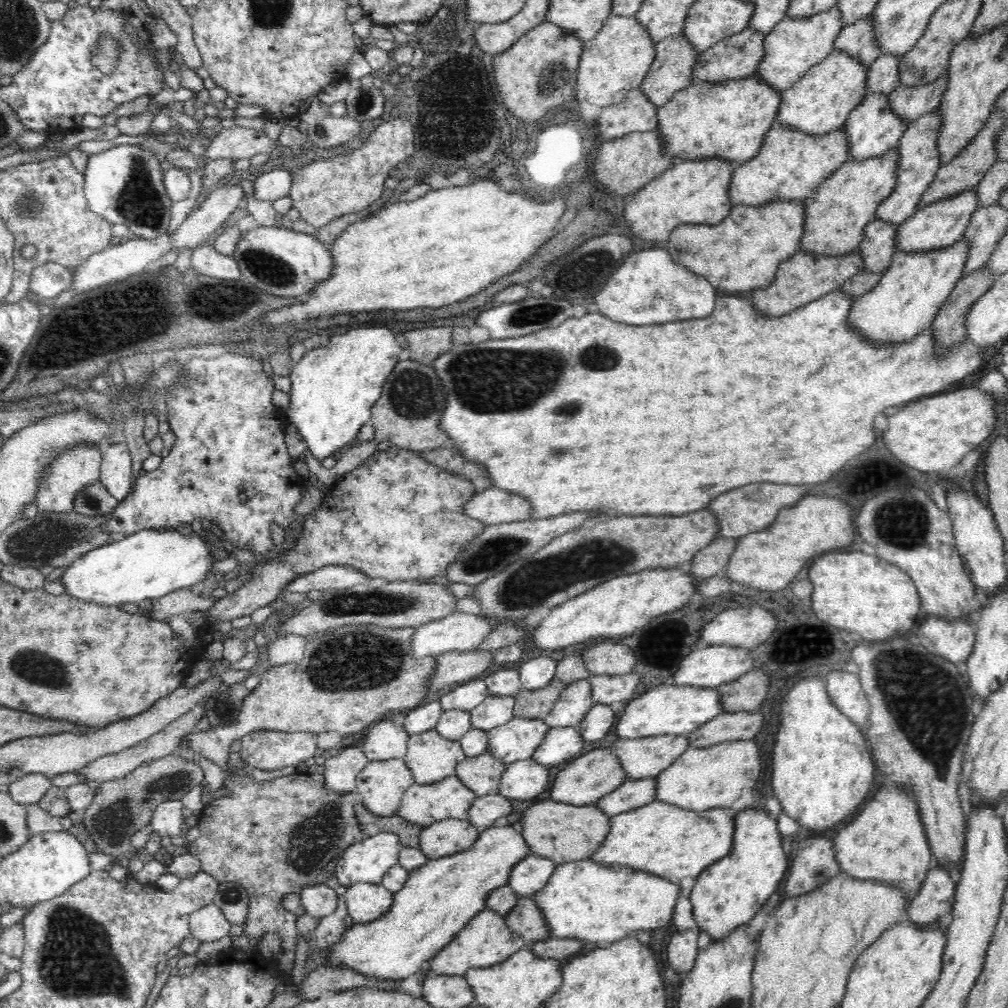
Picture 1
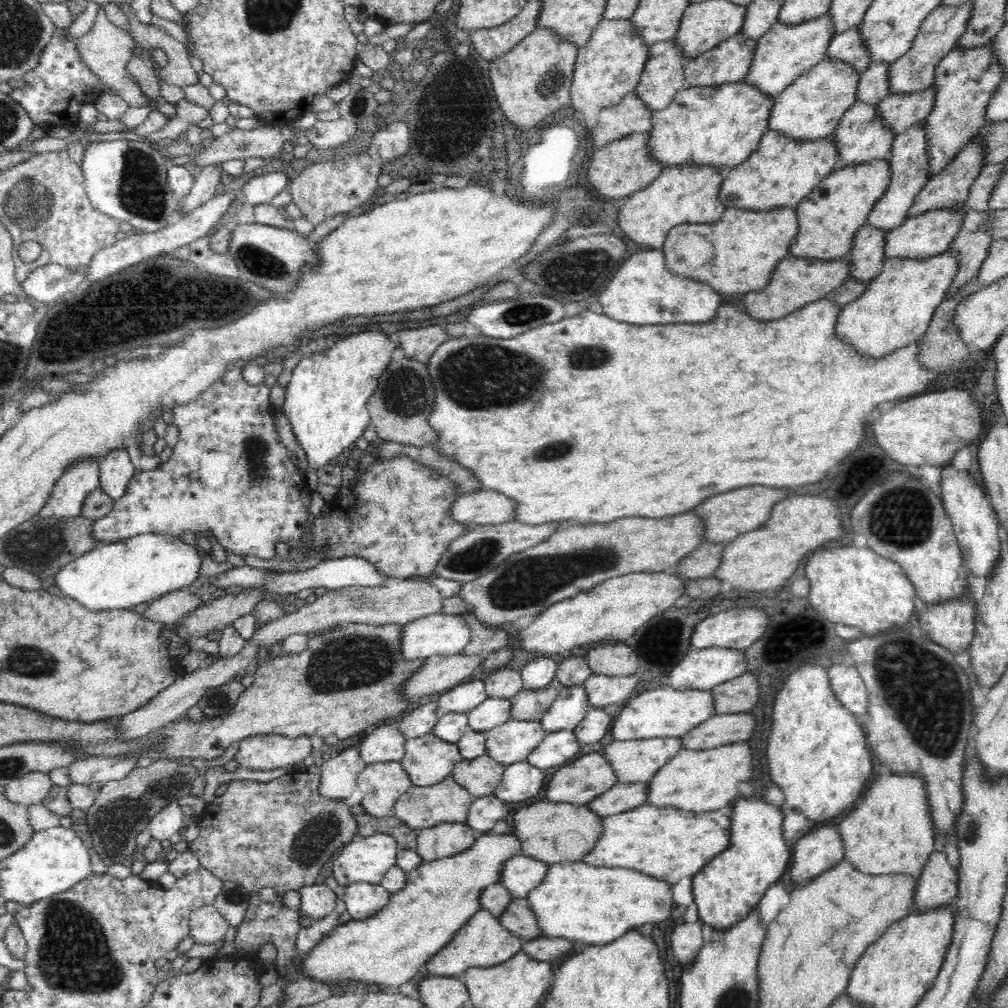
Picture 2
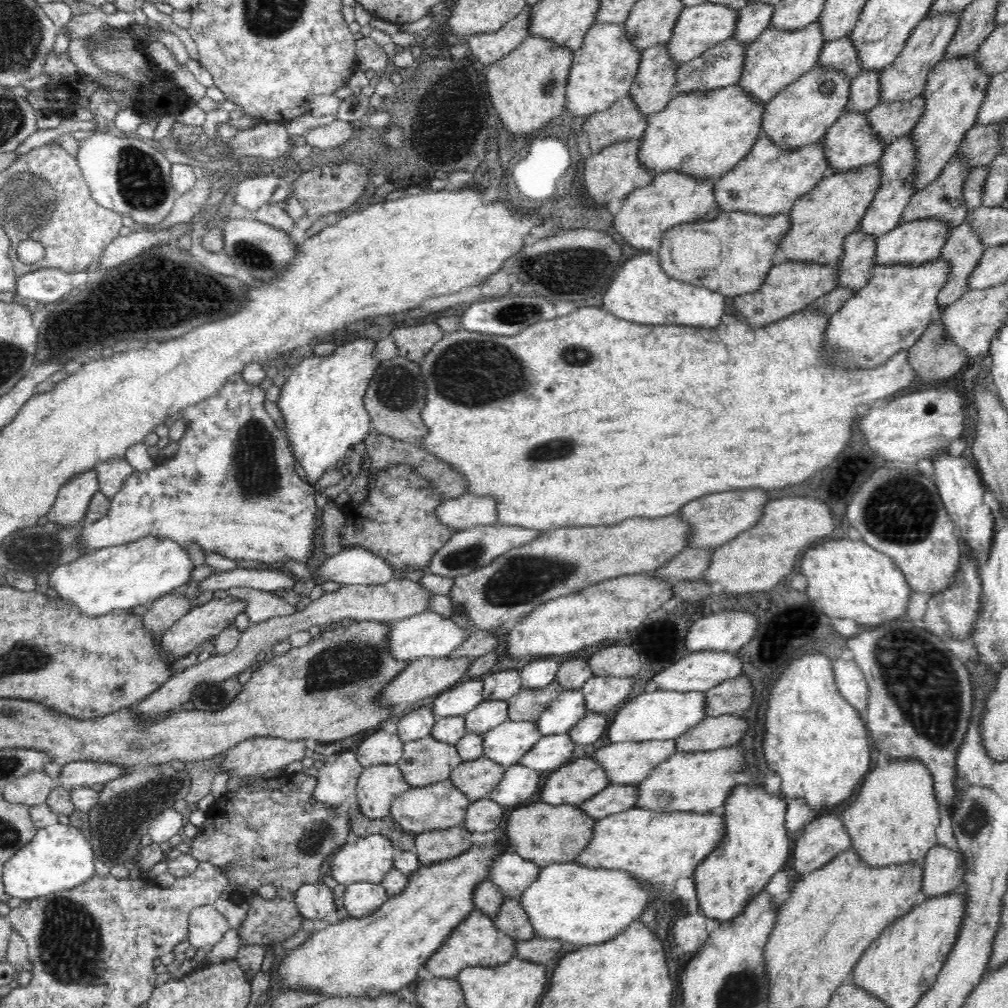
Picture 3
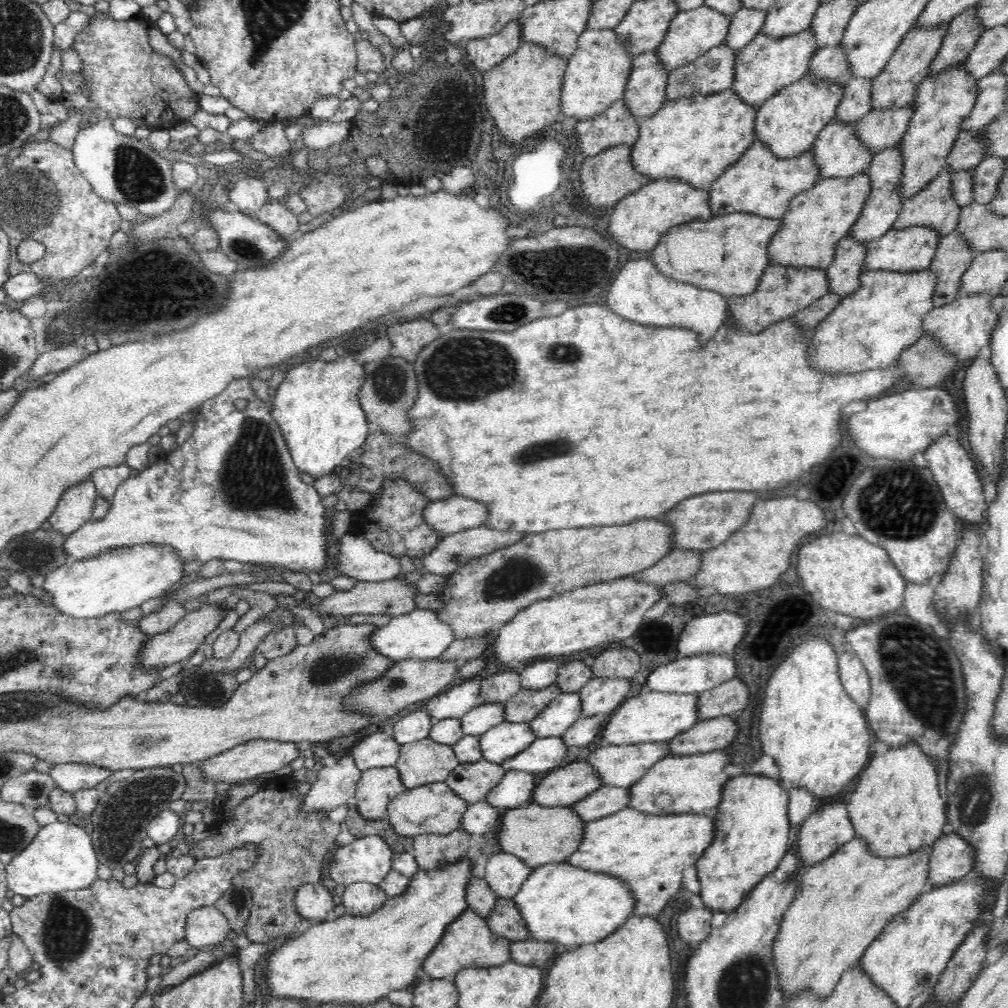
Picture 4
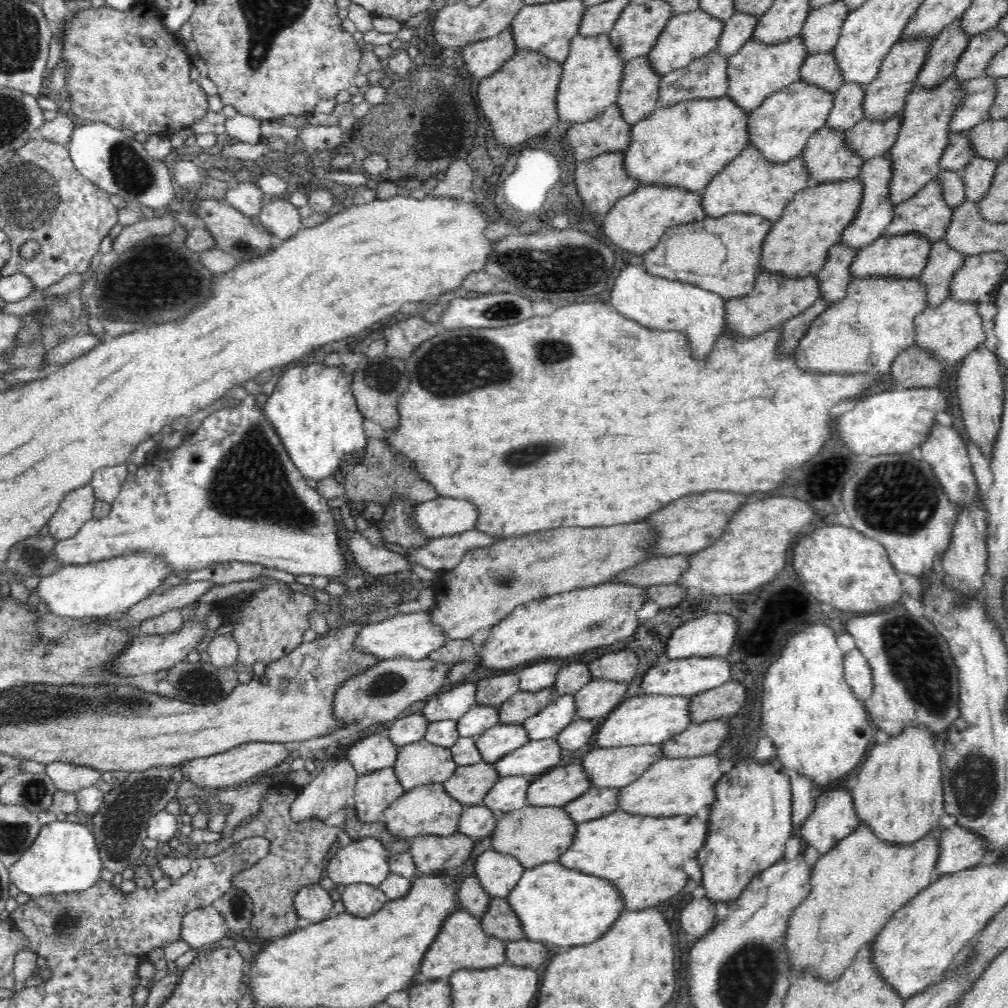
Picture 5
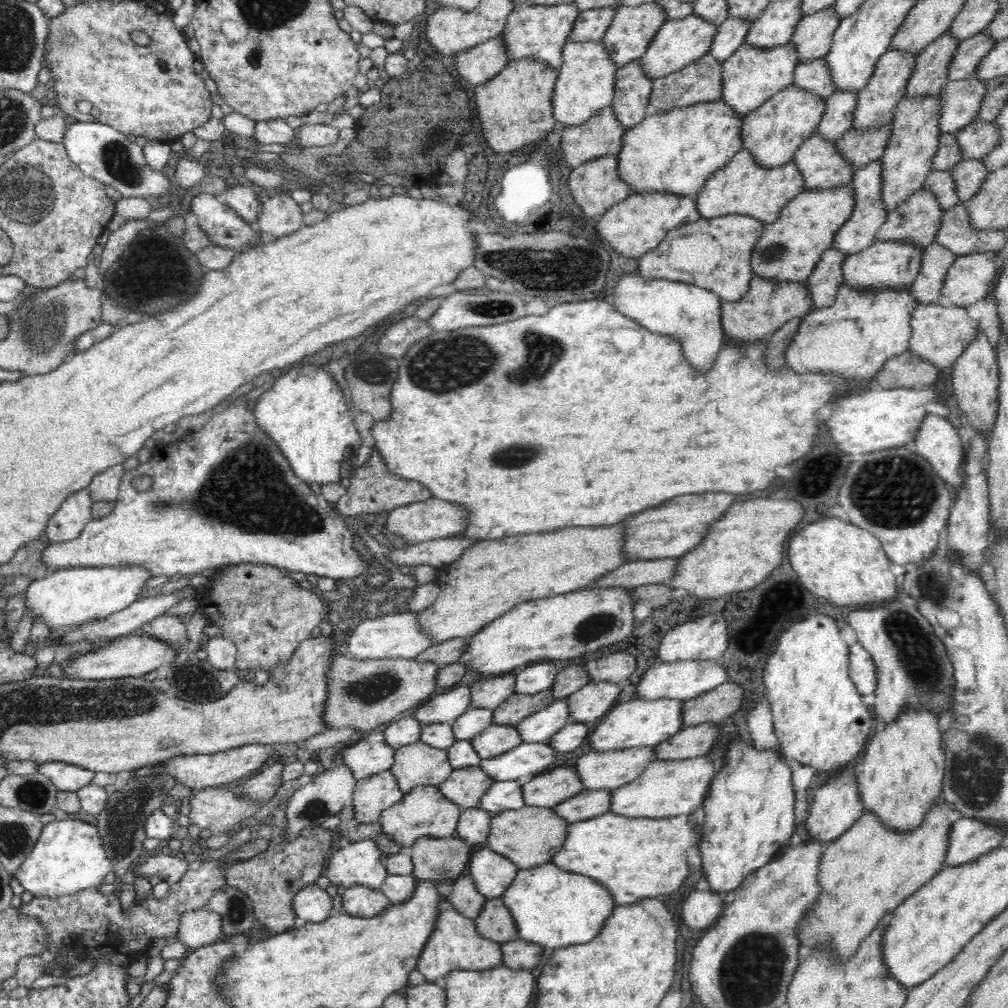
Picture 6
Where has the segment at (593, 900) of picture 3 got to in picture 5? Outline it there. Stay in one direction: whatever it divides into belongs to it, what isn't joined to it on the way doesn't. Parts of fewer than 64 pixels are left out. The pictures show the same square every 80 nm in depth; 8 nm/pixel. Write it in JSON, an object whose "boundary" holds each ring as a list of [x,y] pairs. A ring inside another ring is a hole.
{"boundary":[[[558,861],[526,869],[506,899],[520,919],[526,939],[561,949],[600,938],[625,909],[612,881],[568,869]]]}

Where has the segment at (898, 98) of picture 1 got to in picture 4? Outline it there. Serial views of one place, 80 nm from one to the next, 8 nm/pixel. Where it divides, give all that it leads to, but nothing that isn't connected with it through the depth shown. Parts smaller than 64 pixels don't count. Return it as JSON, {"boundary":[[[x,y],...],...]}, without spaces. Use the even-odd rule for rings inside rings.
{"boundary":[[[914,106],[871,111],[857,123],[856,136],[870,152],[879,153],[900,142],[908,130],[912,116],[914,116]]]}

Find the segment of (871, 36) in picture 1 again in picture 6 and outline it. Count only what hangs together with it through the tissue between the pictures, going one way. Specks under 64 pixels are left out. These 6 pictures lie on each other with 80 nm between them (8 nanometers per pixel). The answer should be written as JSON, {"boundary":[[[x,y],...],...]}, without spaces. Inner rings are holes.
{"boundary":[[[824,56],[810,62],[798,63],[791,84],[822,99],[830,97],[835,91]]]}

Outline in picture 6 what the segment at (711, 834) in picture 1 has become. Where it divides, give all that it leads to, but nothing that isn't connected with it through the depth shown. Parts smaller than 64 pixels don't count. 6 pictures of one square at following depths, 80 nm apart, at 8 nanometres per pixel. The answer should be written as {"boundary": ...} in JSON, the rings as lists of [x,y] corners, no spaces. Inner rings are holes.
{"boundary":[[[608,811],[584,822],[569,823],[566,840],[553,856],[558,869],[583,874],[602,883],[617,905],[676,892],[689,873],[687,850],[700,840],[686,816],[630,818]]]}

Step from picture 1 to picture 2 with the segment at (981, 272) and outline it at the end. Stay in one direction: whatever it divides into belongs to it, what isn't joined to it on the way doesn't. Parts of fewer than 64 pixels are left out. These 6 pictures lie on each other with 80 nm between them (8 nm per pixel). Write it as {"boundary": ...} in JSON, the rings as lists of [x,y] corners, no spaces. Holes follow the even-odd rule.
{"boundary":[[[971,279],[967,284],[964,284],[964,288],[960,290],[960,294],[956,294],[954,298],[945,298],[938,306],[937,311],[934,313],[932,320],[930,321],[927,331],[921,336],[919,341],[919,351],[917,354],[917,361],[930,371],[939,374],[954,374],[959,372],[962,368],[962,364],[966,362],[968,354],[971,349],[967,344],[964,344],[959,339],[959,332],[955,328],[952,322],[952,315],[957,304],[969,294],[975,293],[980,290],[982,286],[978,286],[975,280]]]}

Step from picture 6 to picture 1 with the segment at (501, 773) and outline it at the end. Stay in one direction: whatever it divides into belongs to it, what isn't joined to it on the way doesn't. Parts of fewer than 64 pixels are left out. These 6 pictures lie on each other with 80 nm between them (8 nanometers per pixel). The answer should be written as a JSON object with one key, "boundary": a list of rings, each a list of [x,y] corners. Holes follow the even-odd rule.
{"boundary":[[[580,724],[574,727],[552,727],[531,759],[549,768],[579,756],[586,746],[581,730]]]}

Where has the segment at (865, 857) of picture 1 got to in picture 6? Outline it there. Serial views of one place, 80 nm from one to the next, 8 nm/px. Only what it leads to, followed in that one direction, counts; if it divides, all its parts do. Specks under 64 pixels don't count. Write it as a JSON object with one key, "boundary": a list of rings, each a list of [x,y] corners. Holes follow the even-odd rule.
{"boundary":[[[908,705],[898,715],[898,720],[888,722],[884,730],[876,731],[864,748],[862,772],[856,778],[858,779],[858,791],[864,803],[864,812],[876,813],[884,825],[896,831],[909,831],[919,827],[931,806],[942,797],[946,761],[940,745],[942,734],[938,723],[938,715],[932,713],[930,709]]]}

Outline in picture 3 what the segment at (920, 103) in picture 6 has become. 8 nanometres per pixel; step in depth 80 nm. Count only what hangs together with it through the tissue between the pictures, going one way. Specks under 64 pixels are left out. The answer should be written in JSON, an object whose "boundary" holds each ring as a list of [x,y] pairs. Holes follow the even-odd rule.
{"boundary":[[[975,54],[942,60],[929,72],[922,95],[926,99],[924,114],[910,133],[918,154],[913,172],[913,190],[922,190],[936,180],[946,164],[956,155],[966,132],[973,128],[978,120],[978,110],[986,98],[990,77],[990,74],[981,70]]]}

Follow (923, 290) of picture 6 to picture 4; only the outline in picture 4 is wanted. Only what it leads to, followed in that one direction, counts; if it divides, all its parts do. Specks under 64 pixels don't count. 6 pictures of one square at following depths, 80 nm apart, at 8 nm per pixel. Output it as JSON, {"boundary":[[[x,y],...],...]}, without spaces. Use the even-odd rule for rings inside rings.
{"boundary":[[[956,230],[938,241],[929,266],[937,276],[933,294],[934,307],[940,308],[955,300],[961,276],[975,256],[971,246]]]}

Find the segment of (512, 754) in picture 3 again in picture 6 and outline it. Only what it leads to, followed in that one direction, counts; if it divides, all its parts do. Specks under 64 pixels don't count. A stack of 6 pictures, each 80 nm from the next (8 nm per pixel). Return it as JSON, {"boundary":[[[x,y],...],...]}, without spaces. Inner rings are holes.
{"boundary":[[[492,725],[481,734],[471,739],[474,750],[481,759],[494,758],[503,752],[516,748],[522,739],[516,727],[509,725]]]}

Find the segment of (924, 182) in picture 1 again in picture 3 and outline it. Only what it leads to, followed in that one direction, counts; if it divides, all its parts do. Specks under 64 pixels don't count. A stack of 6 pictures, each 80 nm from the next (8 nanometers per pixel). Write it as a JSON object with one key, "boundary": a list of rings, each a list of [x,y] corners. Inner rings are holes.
{"boundary":[[[912,134],[900,136],[893,140],[882,153],[882,158],[876,164],[881,170],[881,181],[877,193],[874,195],[869,209],[866,210],[862,220],[859,222],[858,232],[864,235],[881,236],[894,230],[899,226],[901,214],[904,212],[910,197],[916,190],[913,190],[914,169],[916,169],[917,147],[913,145]]]}

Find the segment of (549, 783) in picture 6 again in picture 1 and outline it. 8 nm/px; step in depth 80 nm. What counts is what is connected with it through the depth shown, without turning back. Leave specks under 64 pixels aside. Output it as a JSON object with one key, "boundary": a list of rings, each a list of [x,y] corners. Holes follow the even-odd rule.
{"boundary":[[[596,748],[584,756],[580,754],[578,760],[569,763],[556,774],[552,790],[550,790],[550,798],[554,802],[563,802],[568,805],[590,805],[600,801],[608,793],[612,793],[624,782],[626,782],[626,774],[620,757],[610,748],[604,748],[604,750]]]}

